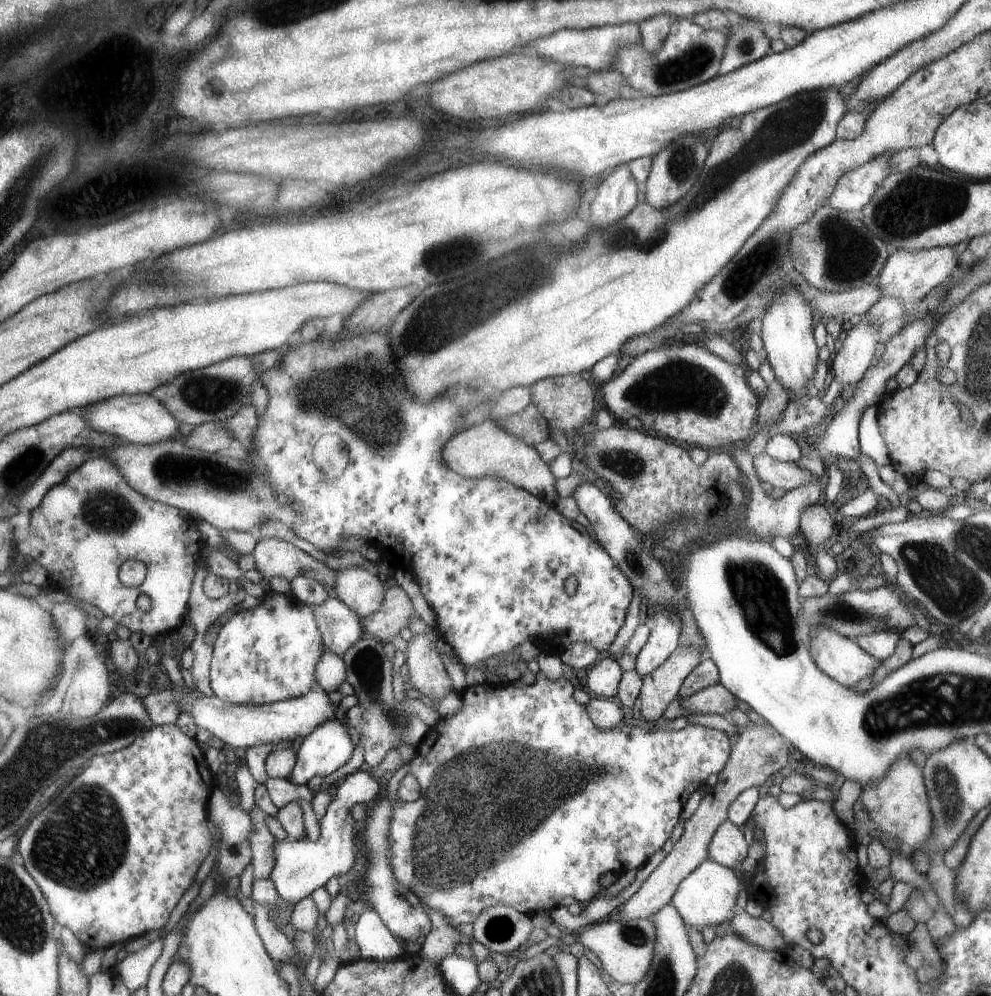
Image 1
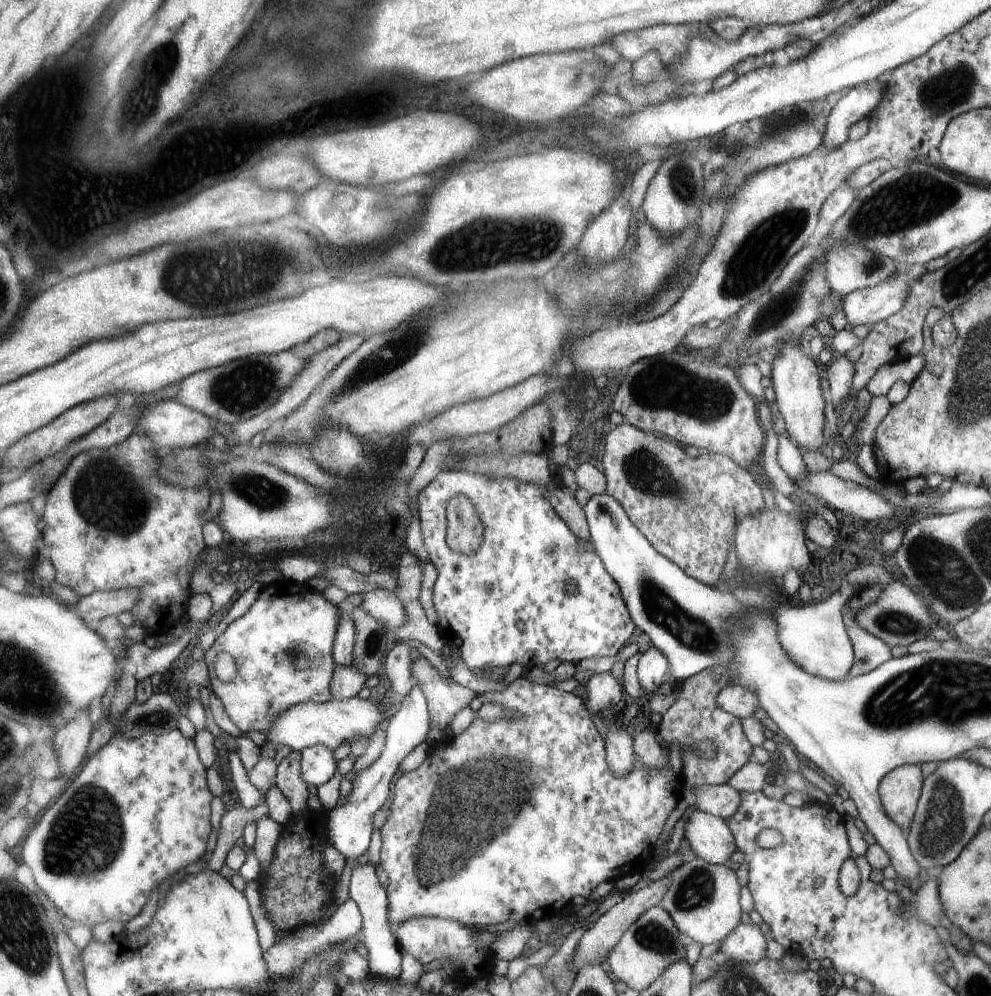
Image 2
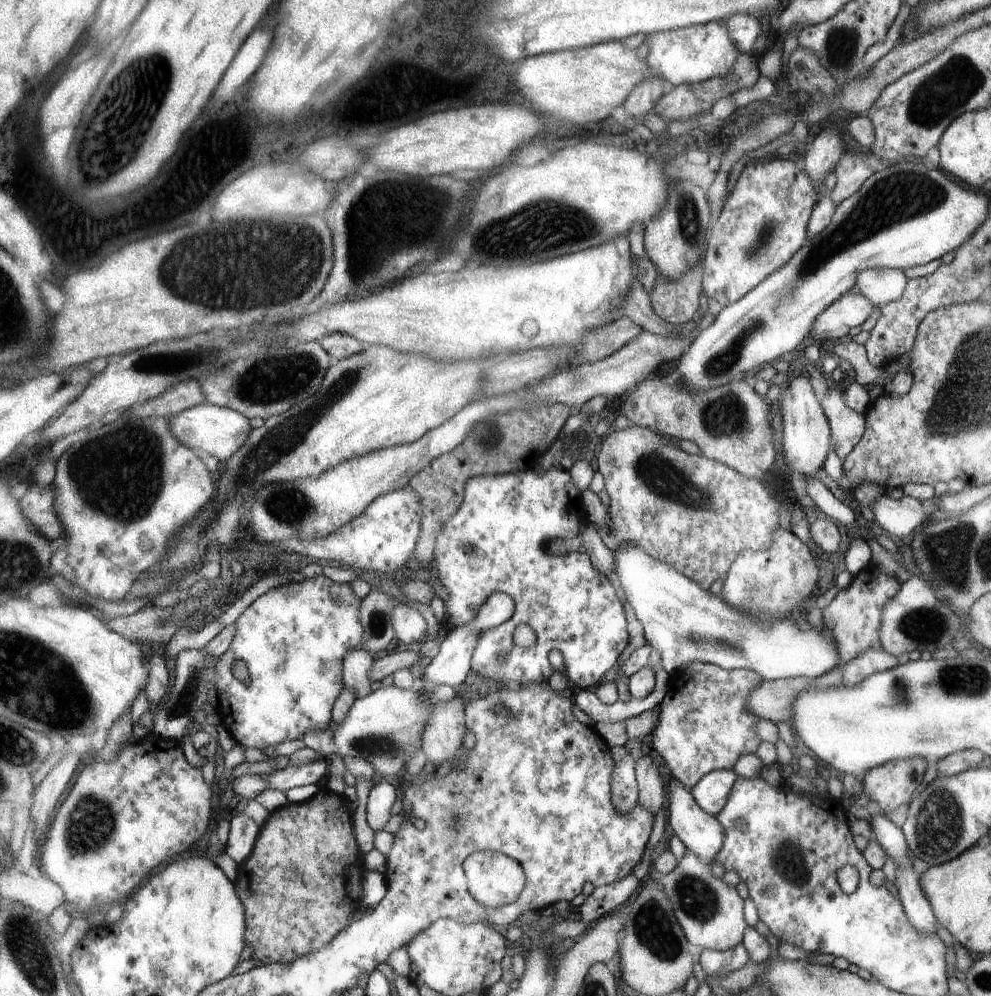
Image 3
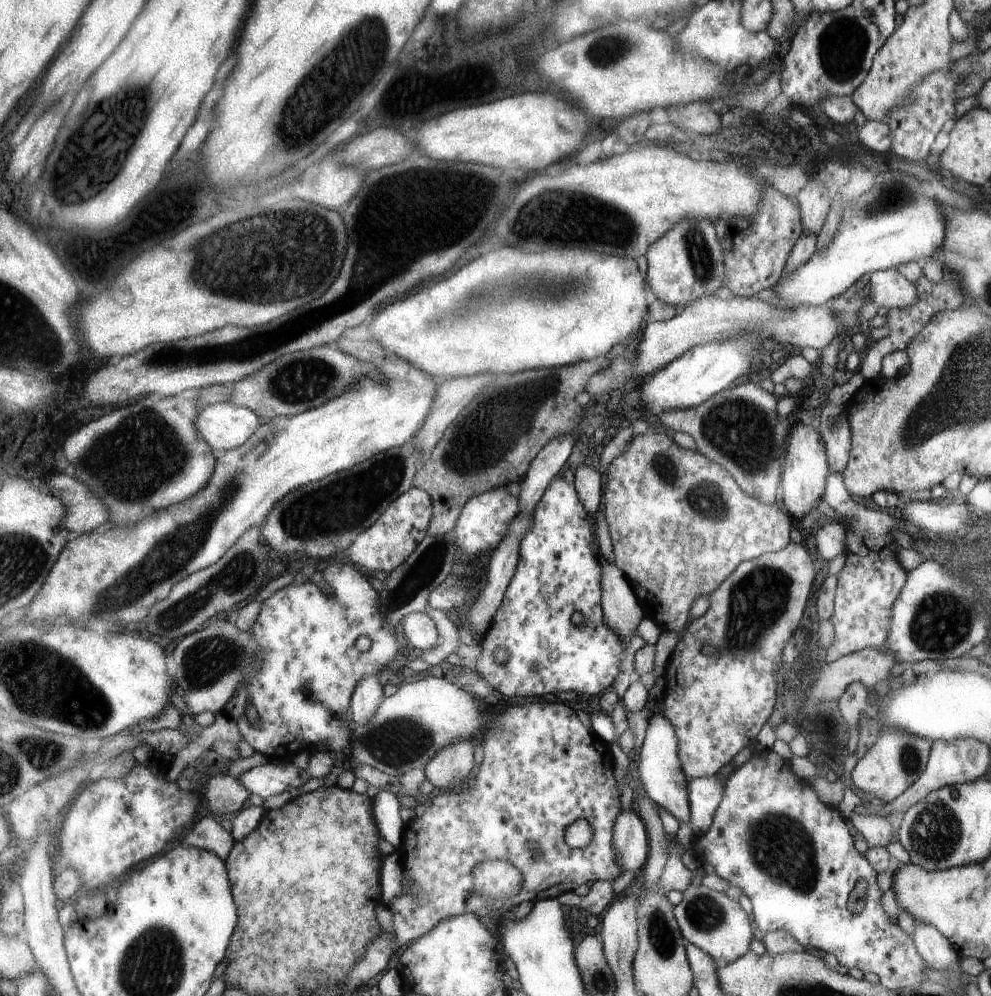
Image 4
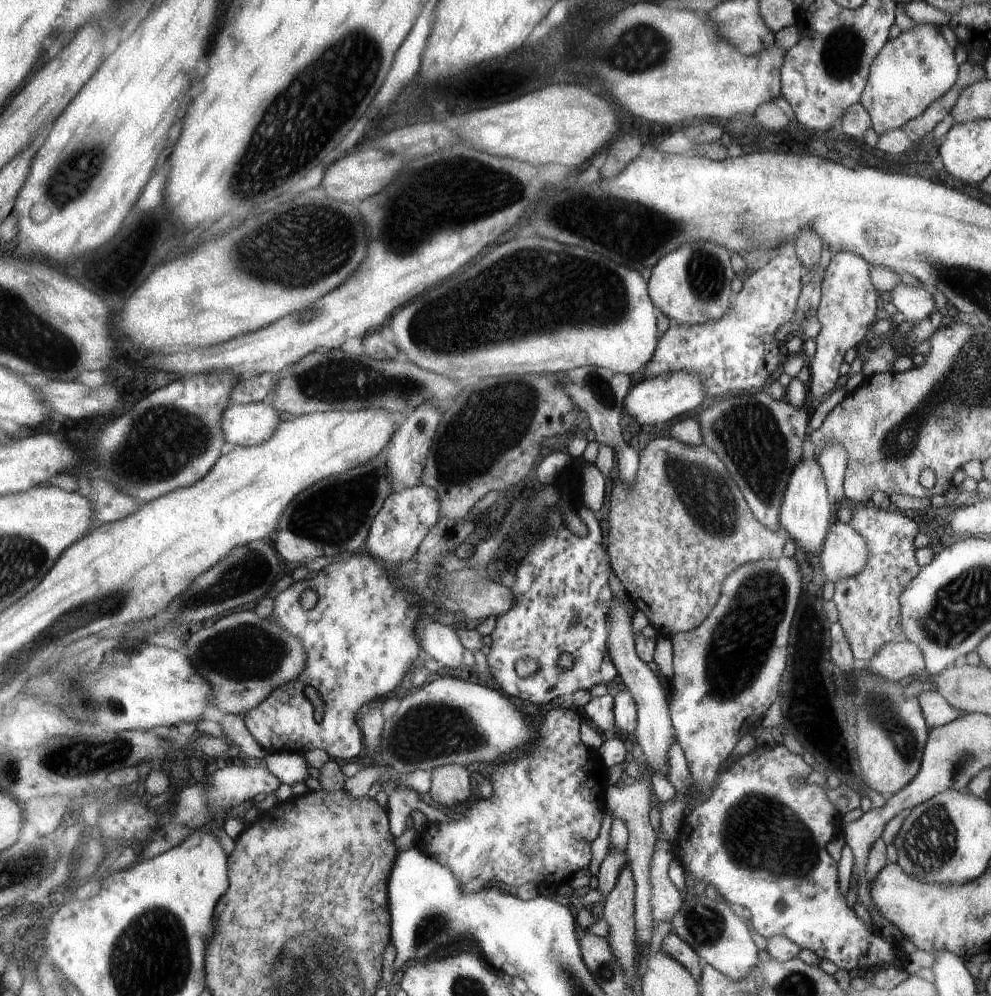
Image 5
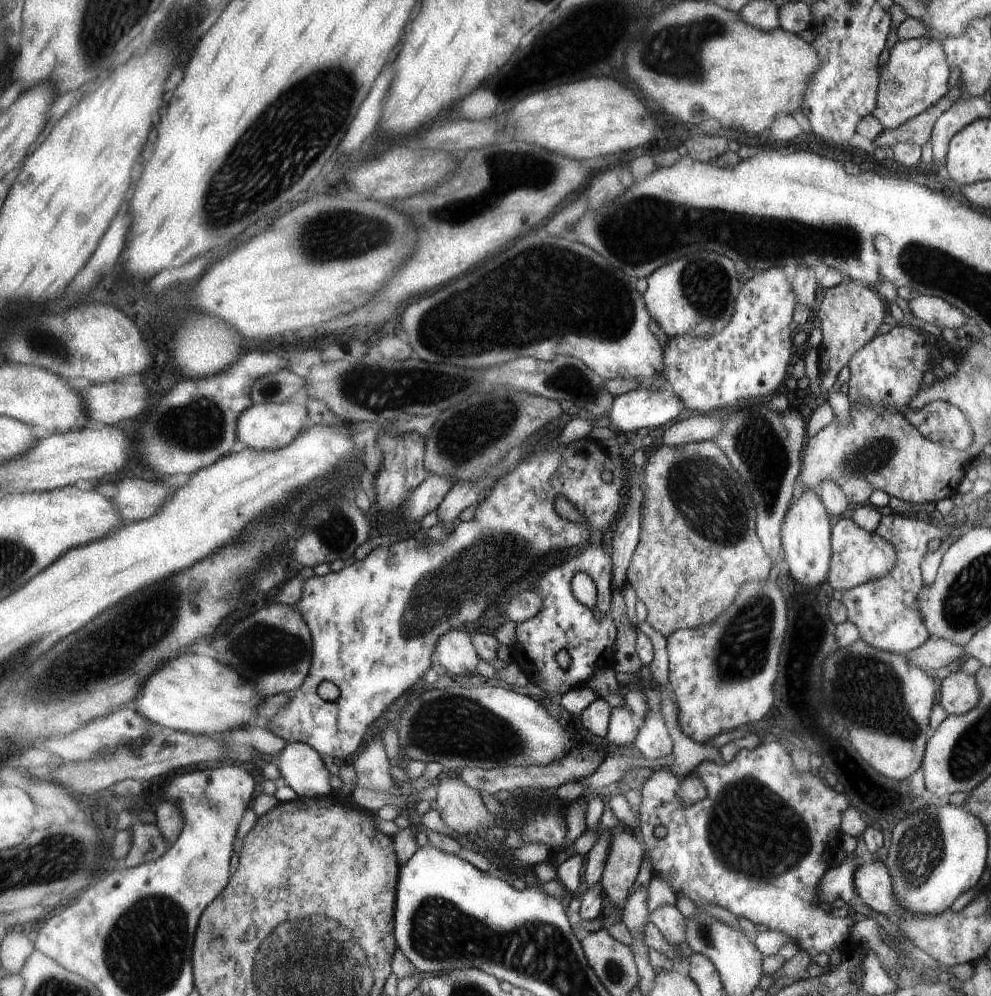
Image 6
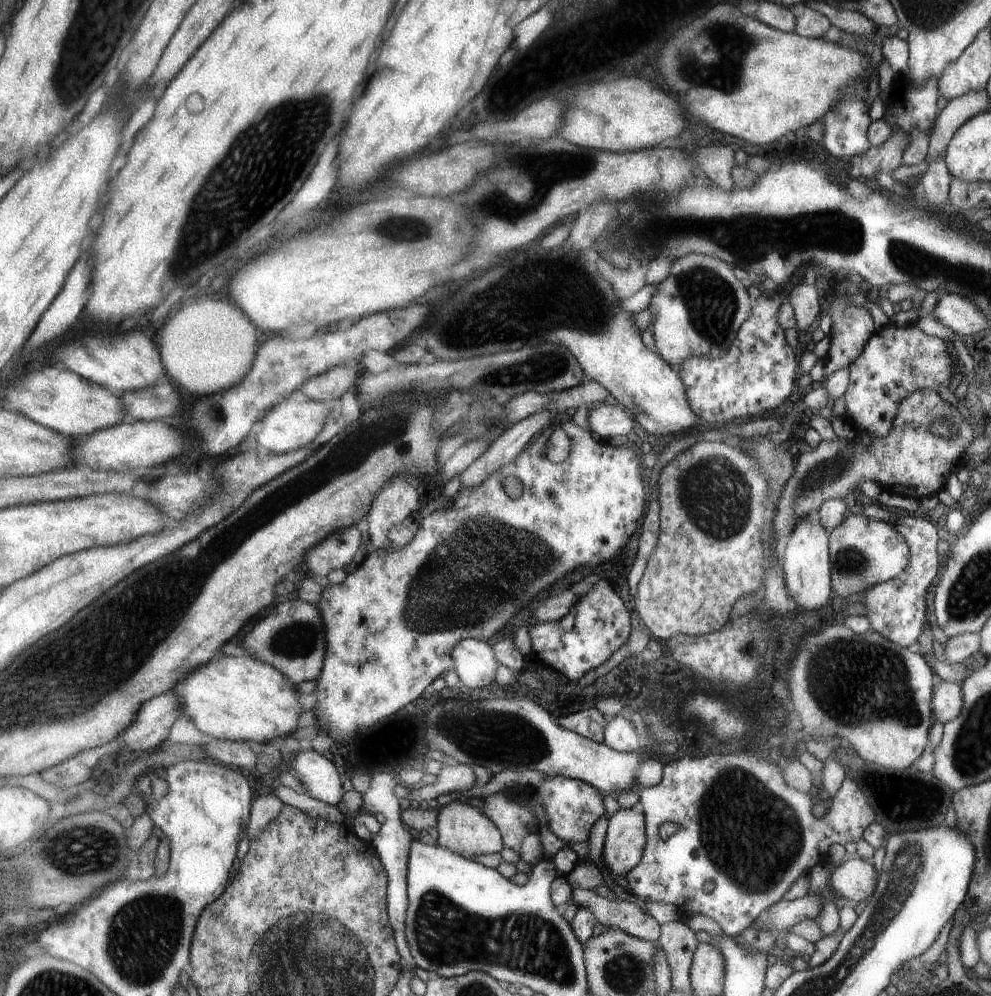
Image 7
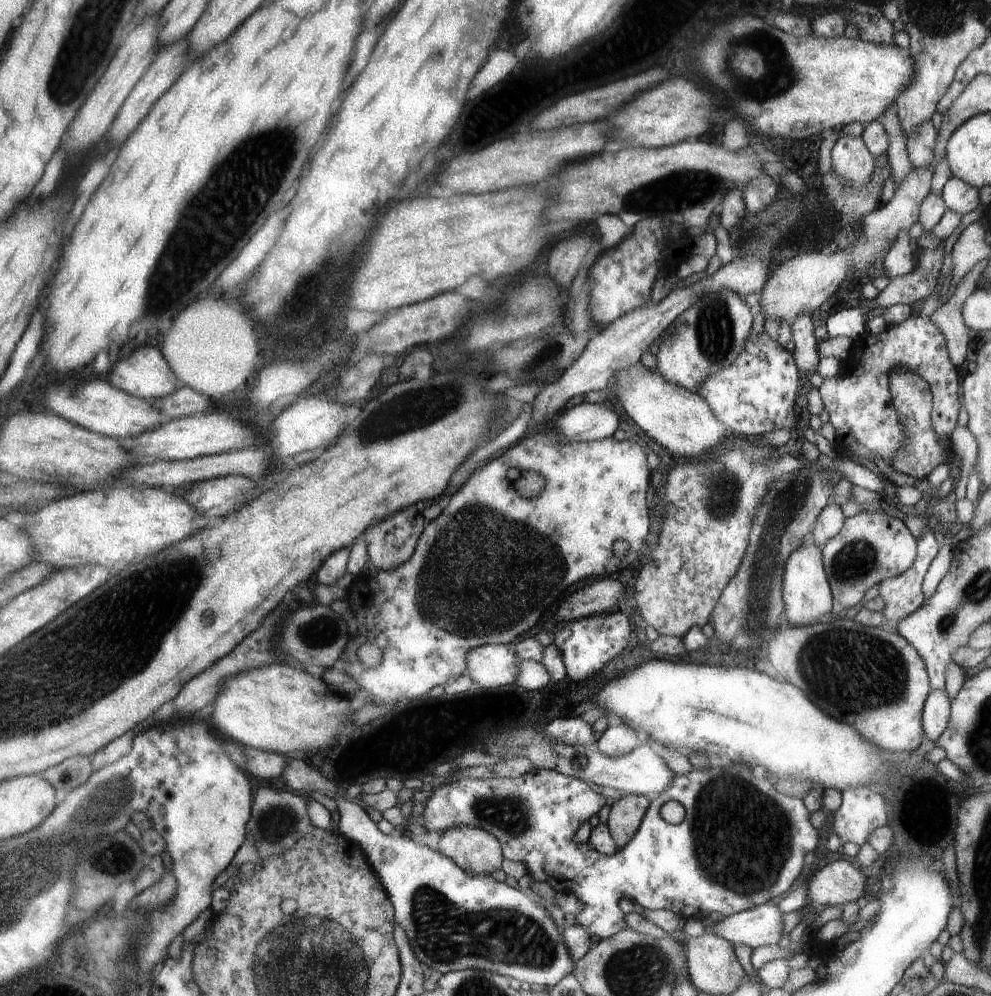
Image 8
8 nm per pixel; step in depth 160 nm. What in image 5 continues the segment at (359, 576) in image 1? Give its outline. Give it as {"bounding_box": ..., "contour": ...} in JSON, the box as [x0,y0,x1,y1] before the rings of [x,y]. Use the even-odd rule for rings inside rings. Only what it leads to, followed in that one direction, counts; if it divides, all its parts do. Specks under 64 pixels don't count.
{"bounding_box":[421,621,466,668],"contour":[[[427,621],[426,624],[421,634],[425,656],[433,658],[442,666],[459,668],[466,646],[460,639],[456,627],[453,623],[440,621]]]}

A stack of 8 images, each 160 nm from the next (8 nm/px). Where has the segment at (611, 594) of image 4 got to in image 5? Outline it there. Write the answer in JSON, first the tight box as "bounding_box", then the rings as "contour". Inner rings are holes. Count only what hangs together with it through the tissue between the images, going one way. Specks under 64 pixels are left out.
{"bounding_box":[606,599,674,776],"contour":[[[613,599],[606,614],[608,621],[608,649],[612,654],[613,664],[616,664],[620,672],[620,678],[627,690],[631,693],[636,706],[636,727],[633,730],[634,740],[638,744],[638,752],[645,760],[646,765],[666,776],[668,765],[666,764],[666,752],[674,739],[673,728],[668,711],[667,698],[664,695],[658,676],[649,670],[646,663],[641,662],[636,655],[634,642],[635,636],[631,632],[629,623],[632,615],[627,608],[617,599]]]}

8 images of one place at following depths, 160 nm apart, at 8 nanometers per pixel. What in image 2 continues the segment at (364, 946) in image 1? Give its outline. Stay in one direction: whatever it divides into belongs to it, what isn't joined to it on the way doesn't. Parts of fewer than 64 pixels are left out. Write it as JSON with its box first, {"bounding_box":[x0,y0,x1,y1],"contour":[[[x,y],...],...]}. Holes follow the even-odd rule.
{"bounding_box":[324,683,432,979],"contour":[[[416,683],[413,690],[403,697],[397,712],[389,720],[386,728],[386,743],[381,754],[373,764],[353,773],[351,776],[353,790],[345,804],[335,807],[324,815],[328,840],[345,856],[346,861],[355,860],[369,850],[374,833],[373,818],[379,810],[386,808],[385,802],[391,797],[391,790],[394,790],[393,776],[395,772],[401,770],[402,762],[409,752],[426,742],[431,725],[432,720],[424,688]],[[357,865],[352,872],[351,890],[357,897],[357,904],[363,915],[363,926],[358,938],[362,939],[369,952],[370,967],[375,975],[380,975],[387,979],[399,979],[401,974],[401,958],[403,950],[395,927],[389,922],[389,897],[386,889],[379,878],[377,870],[373,865]]]}

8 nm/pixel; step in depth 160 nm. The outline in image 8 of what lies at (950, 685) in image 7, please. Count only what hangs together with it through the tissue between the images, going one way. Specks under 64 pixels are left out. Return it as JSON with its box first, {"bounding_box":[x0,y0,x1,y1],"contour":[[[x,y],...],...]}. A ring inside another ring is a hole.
{"bounding_box":[923,690,951,741],"contour":[[[945,690],[929,692],[923,710],[924,736],[927,740],[937,741],[939,734],[947,726],[947,720],[950,716],[950,702],[951,699],[947,697]]]}

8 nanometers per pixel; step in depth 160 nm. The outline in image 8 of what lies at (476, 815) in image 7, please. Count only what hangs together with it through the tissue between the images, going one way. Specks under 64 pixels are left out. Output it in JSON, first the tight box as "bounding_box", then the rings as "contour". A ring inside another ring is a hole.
{"bounding_box":[439,826,501,876],"contour":[[[453,826],[440,834],[439,851],[453,858],[471,876],[485,876],[501,870],[501,842],[479,826]]]}

